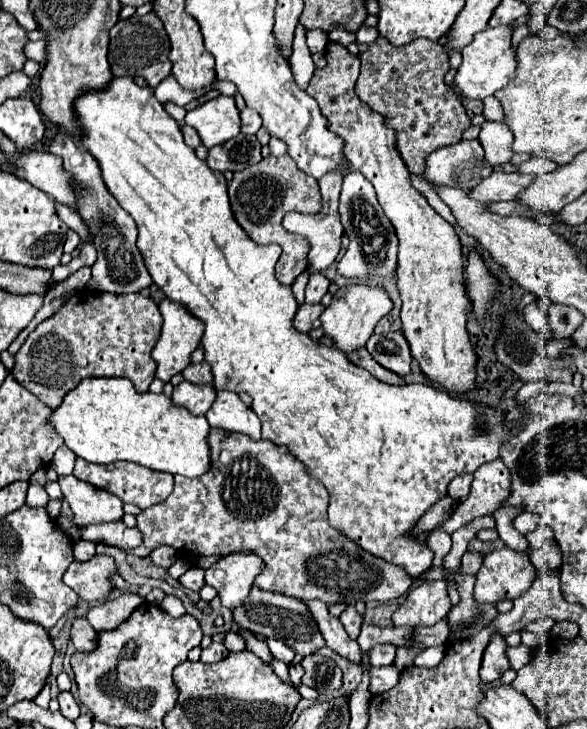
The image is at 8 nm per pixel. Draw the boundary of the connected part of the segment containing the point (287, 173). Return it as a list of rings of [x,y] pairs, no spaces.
[[[289,154],[267,156],[259,164],[249,166],[233,176],[233,180],[229,182],[229,198],[235,220],[257,244],[279,244],[283,248],[283,254],[275,268],[275,276],[283,286],[291,286],[293,280],[305,270],[305,252],[309,250],[309,244],[305,244],[305,240],[299,240],[299,236],[285,232],[281,220],[291,210],[303,214],[313,214],[321,210],[317,180],[305,176],[297,168],[297,164],[293,164],[293,158]]]

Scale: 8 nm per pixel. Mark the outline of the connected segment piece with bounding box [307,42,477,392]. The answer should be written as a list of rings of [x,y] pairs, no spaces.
[[[327,42],[325,60],[327,60],[327,66],[315,70],[315,74],[309,82],[307,94],[317,100],[323,116],[327,116],[327,120],[329,120],[329,128],[345,140],[345,154],[347,154],[351,170],[359,170],[375,186],[377,200],[379,200],[381,208],[385,210],[385,216],[395,226],[395,232],[397,232],[397,238],[399,238],[397,288],[399,288],[401,300],[403,300],[401,322],[403,322],[403,334],[405,334],[405,338],[411,346],[413,360],[433,382],[445,386],[447,390],[453,390],[453,392],[471,390],[475,386],[477,356],[475,356],[475,352],[469,344],[469,336],[467,336],[467,330],[465,330],[465,310],[467,310],[469,300],[467,300],[465,290],[463,290],[463,264],[465,264],[465,260],[463,260],[459,236],[457,236],[455,228],[429,206],[427,198],[411,186],[411,172],[409,172],[405,160],[401,158],[401,154],[397,150],[397,132],[393,128],[385,126],[387,118],[383,114],[375,112],[369,104],[365,104],[357,96],[355,84],[357,84],[357,76],[359,76],[359,68],[361,68],[359,56],[353,56],[339,42]]]

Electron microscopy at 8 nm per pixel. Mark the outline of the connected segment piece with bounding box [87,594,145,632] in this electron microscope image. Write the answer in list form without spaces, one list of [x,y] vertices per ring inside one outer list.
[[[123,594],[123,596],[115,598],[115,600],[107,600],[105,604],[91,608],[89,614],[87,614],[87,620],[97,632],[115,630],[143,602],[145,600],[139,594]]]

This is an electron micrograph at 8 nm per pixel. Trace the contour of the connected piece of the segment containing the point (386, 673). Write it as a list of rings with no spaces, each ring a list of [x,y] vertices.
[[[385,666],[385,668],[371,668],[371,684],[369,690],[373,694],[387,692],[393,684],[399,682],[401,672],[395,666]]]

